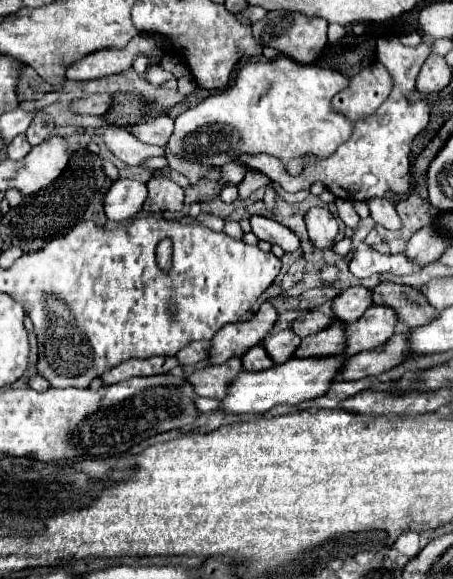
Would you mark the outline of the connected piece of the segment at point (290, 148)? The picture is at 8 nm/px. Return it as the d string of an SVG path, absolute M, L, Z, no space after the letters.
M286 56L270 62L248 62L240 68L234 84L220 94L208 96L198 106L176 118L168 152L222 166L240 154L270 154L296 176L304 170L304 156L328 158L352 134L352 120L332 108L332 98L350 86L350 78L320 66L304 66Z

